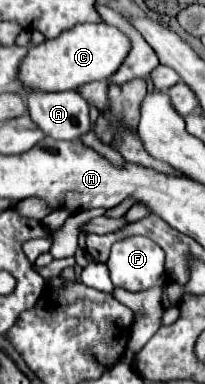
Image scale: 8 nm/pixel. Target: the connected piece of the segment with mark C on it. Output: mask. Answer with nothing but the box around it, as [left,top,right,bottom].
[18,23,130,91]

